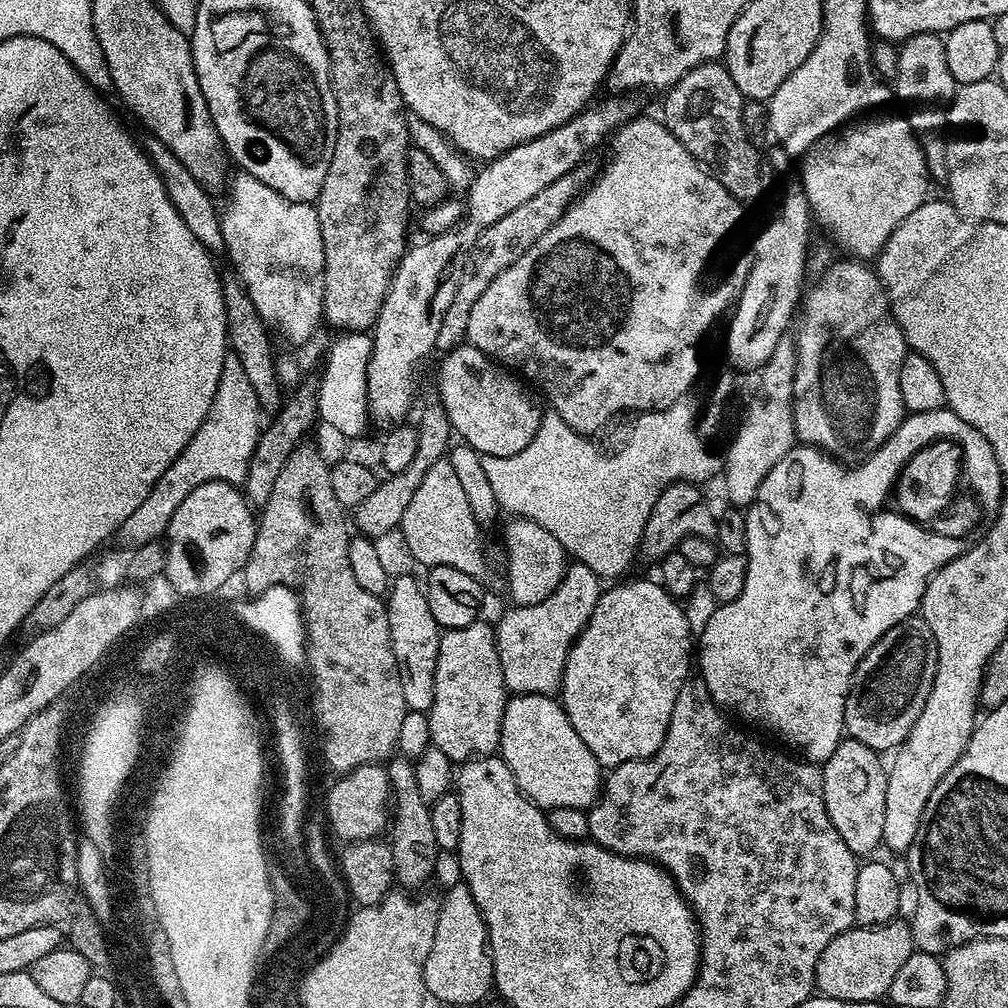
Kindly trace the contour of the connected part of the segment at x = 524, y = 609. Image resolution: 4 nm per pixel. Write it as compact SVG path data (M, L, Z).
M572 562L562 582L549 596L542 598L542 602L509 607L500 624L495 625L502 678L509 693L543 696L559 693L572 642L580 637L586 622L590 622L601 591L602 581L592 573L590 566Z

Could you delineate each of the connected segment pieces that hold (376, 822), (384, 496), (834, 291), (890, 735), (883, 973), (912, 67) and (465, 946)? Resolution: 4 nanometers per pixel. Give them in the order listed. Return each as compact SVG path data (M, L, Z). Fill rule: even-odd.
M383 763L363 764L339 777L328 792L328 824L343 842L370 840L381 835L390 824L390 789Z
M432 402L421 410L420 421L415 421L414 427L418 434L418 451L414 453L414 462L410 462L406 470L391 473L385 484L384 481L377 483L374 494L370 494L370 498L366 498L366 502L362 502L362 506L354 510L356 524L360 527L357 529L369 538L384 536L387 532L395 533L399 529L402 514L406 514L406 506L410 506L410 498L414 498L414 490L418 490L422 478L426 475L426 470L430 470L434 462L445 459L453 443L452 424L448 421L446 410L438 402Z
M843 259L823 269L821 276L824 277L813 288L811 285L803 299L800 333L794 336L796 373L792 398L796 409L796 439L800 444L811 444L841 462L862 462L883 446L904 420L898 370L902 370L902 362L910 349L904 341L904 331L892 315L880 277L867 263Z
M919 616L908 617L898 622L864 655L862 662L856 667L852 685L846 698L844 711L844 726L847 735L853 740L862 742L873 748L875 752L887 753L886 750L895 750L900 747L910 734L914 722L918 722L918 714L922 714L922 706L926 706L926 698L930 694L930 686L934 686L936 673L936 643L934 634L930 634L930 626Z
M893 918L879 926L854 926L834 937L822 950L816 967L815 991L837 1000L837 1003L857 1004L858 1002L883 999L898 970L914 950L912 930L900 918Z
M927 32L911 36L899 45L898 70L894 77L894 96L904 103L903 111L908 117L910 126L920 137L920 145L926 158L928 175L933 181L943 181L948 175L946 154L948 145L945 137L936 136L945 131L948 122L948 108L956 97L957 82L954 74L950 74L950 66L946 62L946 46L944 36Z
M463 882L449 890L440 900L440 910L436 913L434 926L434 942L430 946L430 954L426 958L424 967L424 990L444 1004L452 1006L472 1006L482 1001L492 992L492 956L488 953L488 931L484 925L482 914L470 894L470 890Z

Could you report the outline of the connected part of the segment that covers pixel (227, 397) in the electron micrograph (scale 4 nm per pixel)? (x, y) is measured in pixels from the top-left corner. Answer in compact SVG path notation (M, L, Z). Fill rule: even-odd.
M233 354L225 356L222 362L222 374L218 378L218 390L214 394L214 402L210 406L202 426L198 426L194 438L190 438L190 442L184 447L182 454L171 457L162 478L158 478L158 482L150 490L150 494L146 494L146 502L142 502L142 506L138 506L138 510L134 510L134 514L130 514L130 518L126 518L126 522L118 530L119 535L121 537L124 535L132 546L150 543L151 540L163 537L167 533L168 523L174 510L178 510L178 506L182 506L182 498L186 498L186 494L190 494L190 490L211 480L225 480L228 484L243 485L246 470L250 466L250 458L254 454L254 446L262 431L260 413L262 413L262 407L258 395L254 392L254 387L250 386L250 381L246 378L246 373L238 357Z

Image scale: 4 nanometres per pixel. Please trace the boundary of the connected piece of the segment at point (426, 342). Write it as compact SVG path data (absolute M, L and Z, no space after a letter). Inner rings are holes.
M612 94L604 100L593 103L584 109L580 115L575 116L570 122L550 130L533 140L522 142L510 150L506 150L502 155L496 156L493 160L487 161L477 171L474 182L466 190L466 219L459 225L457 236L451 231L440 235L433 235L425 239L425 244L413 243L400 259L392 281L388 287L386 298L382 302L382 310L376 315L374 331L372 337L372 357L368 359L368 411L371 419L376 420L383 426L391 425L393 422L400 422L405 419L408 407L412 404L412 395L416 392L416 367L420 364L420 359L428 355L436 348L438 330L442 326L442 318L446 314L450 302L454 302L454 290L458 286L460 271L464 265L463 259L457 258L461 255L459 244L463 246L471 245L473 240L478 238L478 234L486 226L498 222L505 214L510 214L510 210L515 210L517 206L522 206L522 202L534 198L545 186L550 186L550 182L562 178L562 174L570 174L570 170L581 167L584 160L600 143L607 141L623 124L628 124L636 119L638 109L631 95Z

